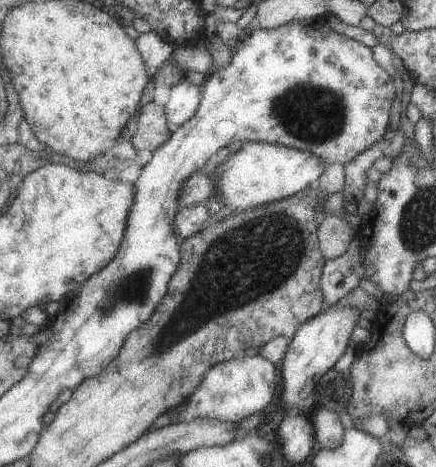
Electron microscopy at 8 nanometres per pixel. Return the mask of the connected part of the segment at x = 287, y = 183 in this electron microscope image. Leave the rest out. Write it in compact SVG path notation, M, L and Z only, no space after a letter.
M244 142L242 148L236 151L228 160L223 161L214 170L217 179L217 193L222 202L233 207L235 212L245 211L249 208L257 208L267 203L295 197L319 182L323 172L326 171L326 161L317 157L314 153L304 152L300 149L290 148L286 145L270 144L267 142Z

